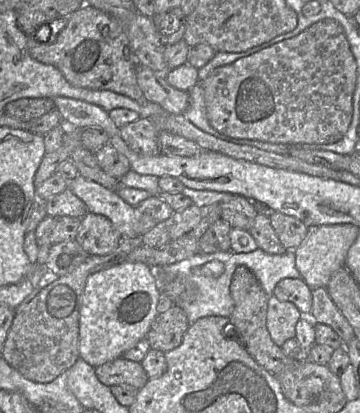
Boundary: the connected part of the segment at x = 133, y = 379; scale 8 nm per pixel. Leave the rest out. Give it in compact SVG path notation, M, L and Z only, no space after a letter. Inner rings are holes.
M117 358L95 368L101 383L110 386L132 386L142 388L149 377L140 362Z

